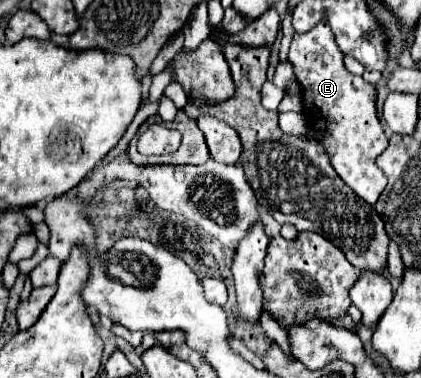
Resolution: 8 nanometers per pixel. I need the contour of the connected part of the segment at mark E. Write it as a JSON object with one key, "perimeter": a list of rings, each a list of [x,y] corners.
{"perimeter":[[[319,23],[319,27],[313,27],[307,33],[297,33],[291,43],[289,61],[295,65],[295,75],[303,87],[303,113],[307,121],[323,133],[323,147],[329,153],[331,165],[361,199],[375,205],[387,185],[385,175],[375,167],[375,159],[389,143],[377,117],[375,87],[363,81],[363,77],[347,73],[343,53],[339,51],[327,23]]]}

